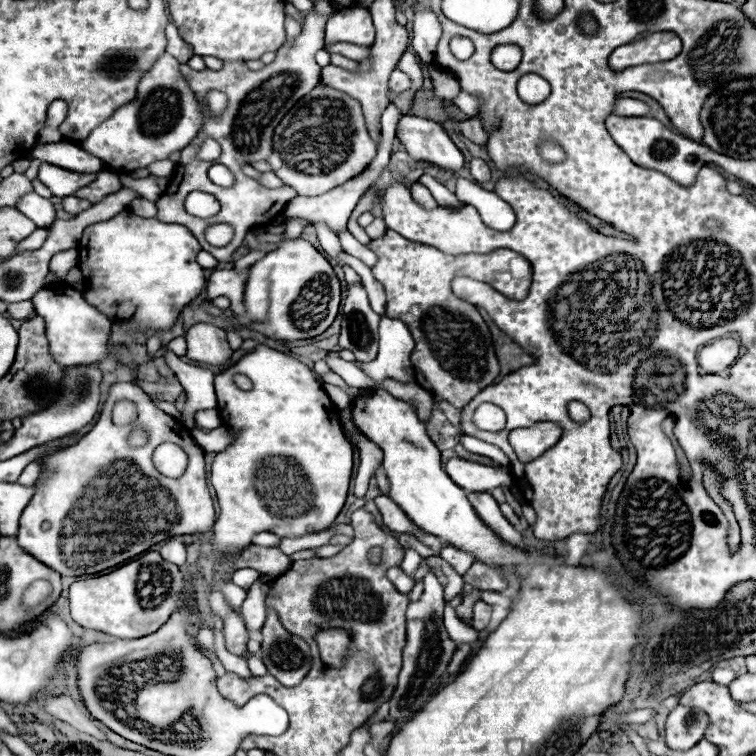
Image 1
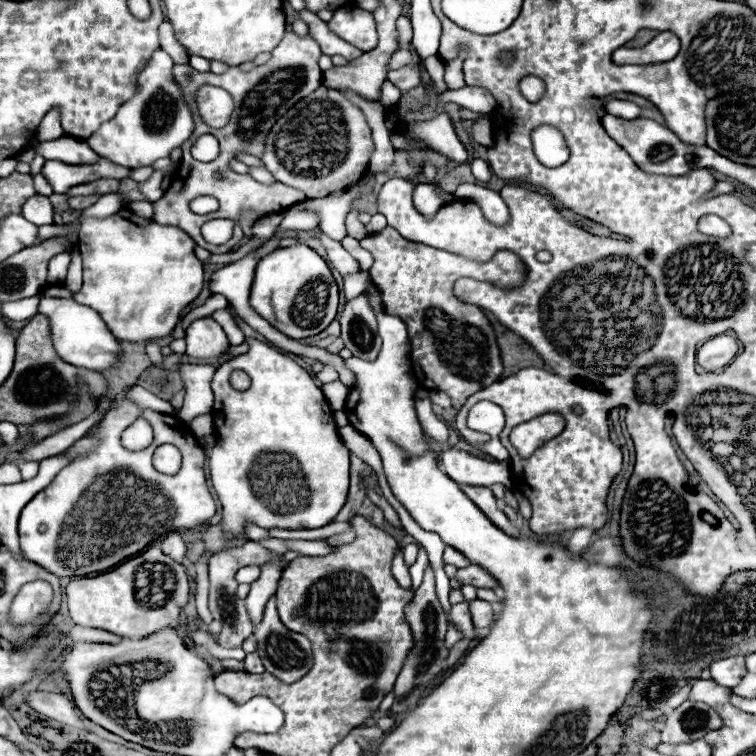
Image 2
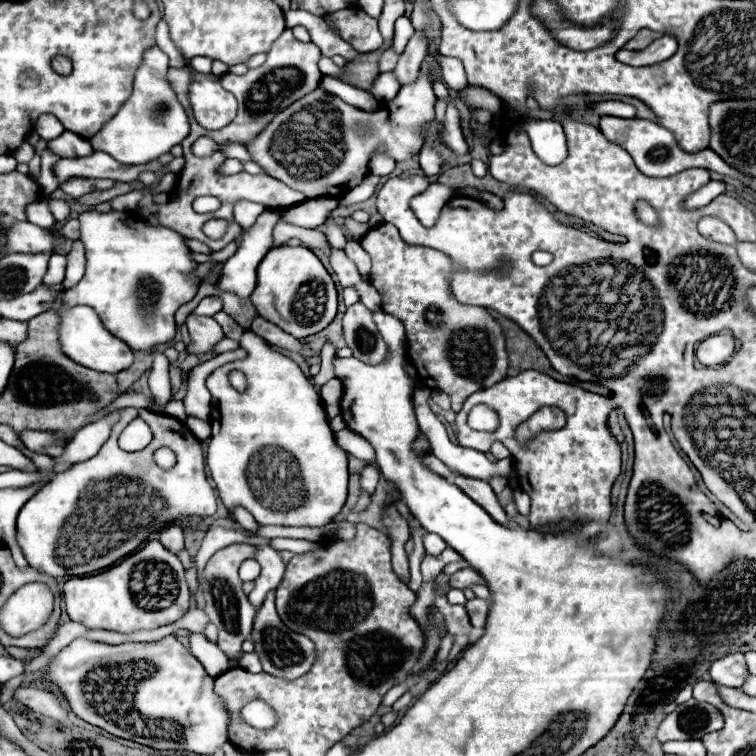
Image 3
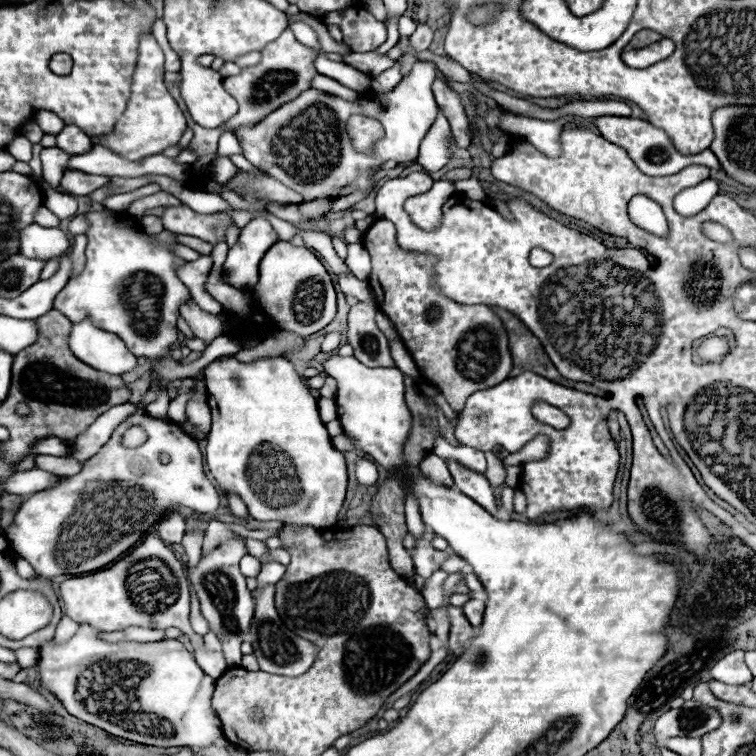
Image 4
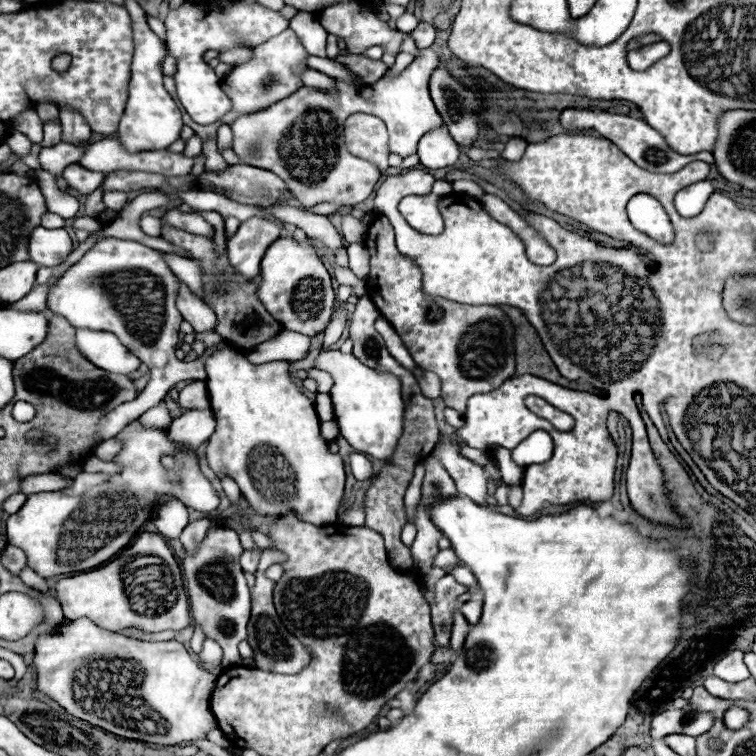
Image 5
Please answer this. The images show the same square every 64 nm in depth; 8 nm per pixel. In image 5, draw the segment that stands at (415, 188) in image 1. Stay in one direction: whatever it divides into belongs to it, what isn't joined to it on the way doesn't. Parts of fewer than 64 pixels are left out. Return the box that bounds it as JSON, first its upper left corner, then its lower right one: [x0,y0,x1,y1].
[400,180,452,234]

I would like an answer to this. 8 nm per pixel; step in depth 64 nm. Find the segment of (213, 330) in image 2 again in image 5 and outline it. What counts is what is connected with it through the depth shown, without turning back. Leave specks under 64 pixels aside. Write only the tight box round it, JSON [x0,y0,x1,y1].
[178,282,216,332]

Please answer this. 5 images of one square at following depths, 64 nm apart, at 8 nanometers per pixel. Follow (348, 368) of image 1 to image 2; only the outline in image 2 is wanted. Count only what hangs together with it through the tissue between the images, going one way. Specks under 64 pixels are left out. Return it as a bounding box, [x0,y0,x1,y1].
[210,252,356,388]

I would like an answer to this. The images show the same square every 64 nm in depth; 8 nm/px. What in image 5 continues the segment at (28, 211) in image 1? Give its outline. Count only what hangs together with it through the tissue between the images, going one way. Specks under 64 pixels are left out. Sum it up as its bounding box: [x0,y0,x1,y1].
[40,212,64,228]

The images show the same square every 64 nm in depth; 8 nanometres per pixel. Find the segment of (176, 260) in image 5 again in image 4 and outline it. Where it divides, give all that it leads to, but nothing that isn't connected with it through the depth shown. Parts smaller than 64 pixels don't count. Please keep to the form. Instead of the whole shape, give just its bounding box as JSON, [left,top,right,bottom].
[177,255,222,314]

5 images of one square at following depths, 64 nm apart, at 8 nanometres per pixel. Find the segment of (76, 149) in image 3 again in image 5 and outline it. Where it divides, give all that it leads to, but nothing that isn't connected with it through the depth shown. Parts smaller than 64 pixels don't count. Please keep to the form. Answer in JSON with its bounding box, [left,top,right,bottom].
[60,110,92,146]

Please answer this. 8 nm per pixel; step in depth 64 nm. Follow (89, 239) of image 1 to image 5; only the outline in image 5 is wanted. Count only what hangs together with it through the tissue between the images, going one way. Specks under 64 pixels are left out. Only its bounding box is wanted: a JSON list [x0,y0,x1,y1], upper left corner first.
[48,238,211,454]

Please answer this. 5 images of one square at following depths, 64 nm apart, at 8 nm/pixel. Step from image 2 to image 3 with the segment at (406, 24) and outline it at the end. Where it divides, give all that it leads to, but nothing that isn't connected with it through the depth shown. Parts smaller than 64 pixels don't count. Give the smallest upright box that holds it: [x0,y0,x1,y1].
[392,16,414,52]

